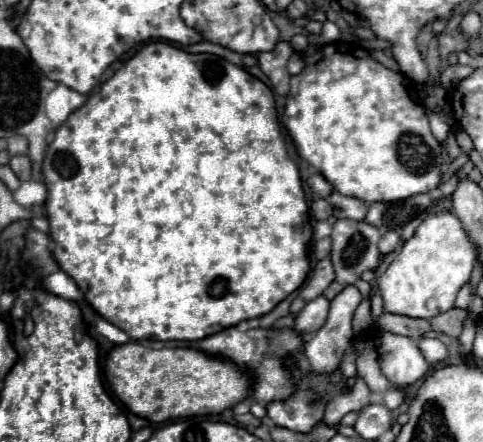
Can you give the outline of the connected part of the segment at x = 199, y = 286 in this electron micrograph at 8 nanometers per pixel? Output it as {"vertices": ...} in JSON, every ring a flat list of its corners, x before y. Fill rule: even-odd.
{"vertices":[[162,40,147,42,100,87,100,91,92,93,90,109,86,101,56,129,54,141,46,149,42,175,48,189,46,217,50,221,50,239,55,247,53,256,60,269,76,281,86,301,106,321,120,327,132,339,156,337,158,341,200,341,226,327,234,327,244,319,270,313,282,299,304,284,310,272,306,251,312,228,309,233,300,231,308,217,308,205,298,167,284,147,272,91,260,79,218,55,192,55,172,46]]}

